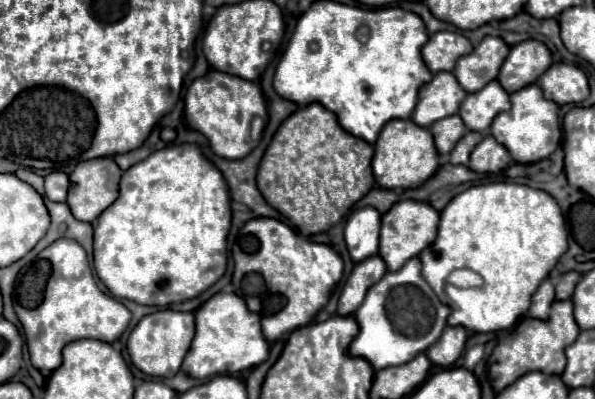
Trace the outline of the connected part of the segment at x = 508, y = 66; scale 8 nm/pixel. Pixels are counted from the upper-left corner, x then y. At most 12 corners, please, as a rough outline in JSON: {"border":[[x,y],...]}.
{"border":[[535,39],[513,45],[497,81],[515,93],[551,65]]}

